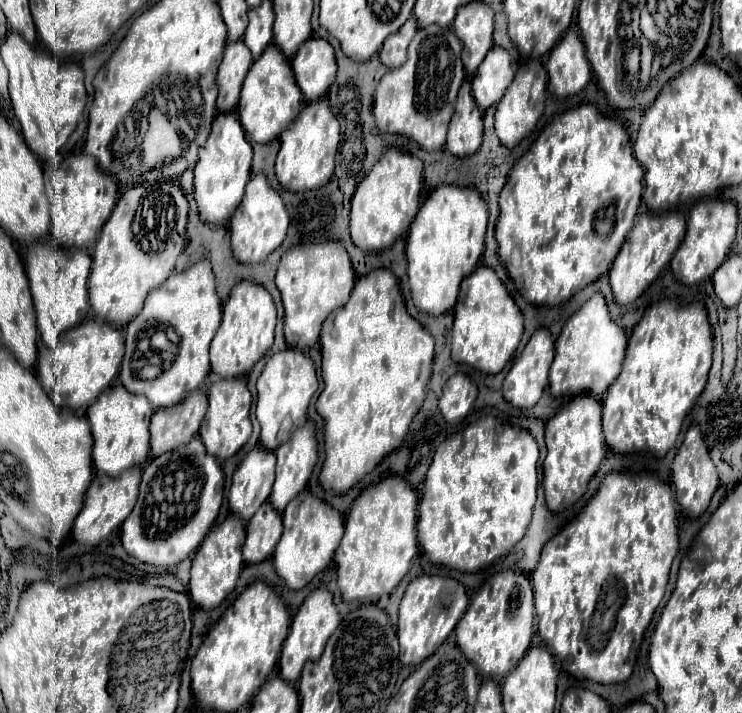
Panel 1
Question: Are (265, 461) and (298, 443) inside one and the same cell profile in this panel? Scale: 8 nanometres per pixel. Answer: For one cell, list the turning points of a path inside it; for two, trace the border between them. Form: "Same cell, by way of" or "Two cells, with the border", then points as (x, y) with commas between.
Two cells, with the border (268, 501), (269, 496), (271, 495), (272, 485), (275, 479), (276, 472), (276, 456), (274, 451)

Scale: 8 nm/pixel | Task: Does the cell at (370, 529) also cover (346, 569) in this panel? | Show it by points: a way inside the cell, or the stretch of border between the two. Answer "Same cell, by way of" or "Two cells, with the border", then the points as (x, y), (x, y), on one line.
Same cell, by way of (359, 554)

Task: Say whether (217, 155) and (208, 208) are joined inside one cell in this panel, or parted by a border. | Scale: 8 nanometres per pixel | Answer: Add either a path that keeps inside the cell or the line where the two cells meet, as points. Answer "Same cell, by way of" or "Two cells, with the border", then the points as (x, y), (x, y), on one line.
Same cell, by way of (213, 182)

